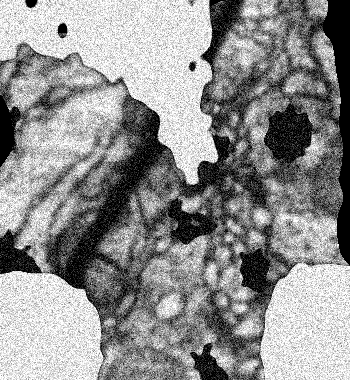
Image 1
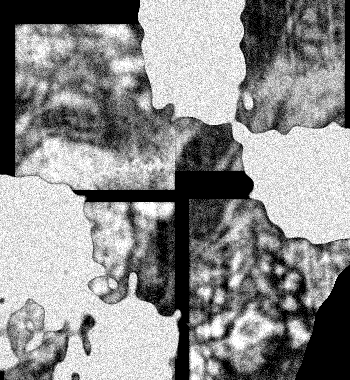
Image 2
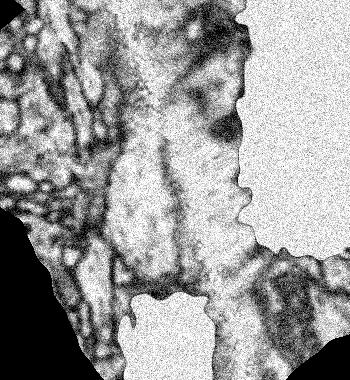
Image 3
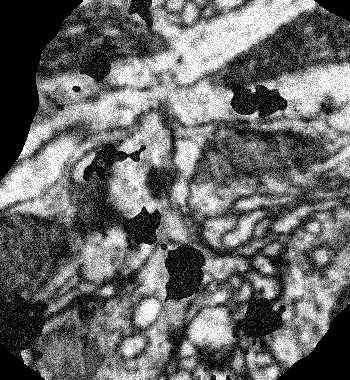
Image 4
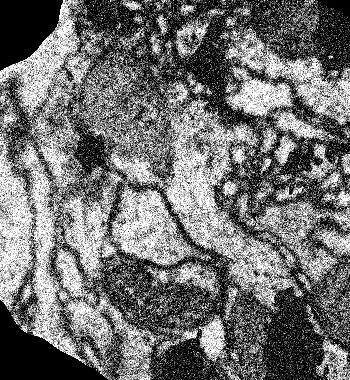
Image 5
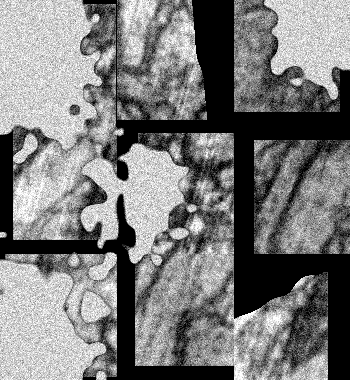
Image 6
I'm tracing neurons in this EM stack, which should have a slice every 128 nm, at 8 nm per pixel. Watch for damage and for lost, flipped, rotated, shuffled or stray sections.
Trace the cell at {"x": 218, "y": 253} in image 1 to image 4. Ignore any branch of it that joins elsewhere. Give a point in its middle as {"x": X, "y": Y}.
{"x": 222, "y": 296}

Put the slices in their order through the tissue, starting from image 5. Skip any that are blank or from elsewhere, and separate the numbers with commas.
5, 1, 4, 6, 2, 3

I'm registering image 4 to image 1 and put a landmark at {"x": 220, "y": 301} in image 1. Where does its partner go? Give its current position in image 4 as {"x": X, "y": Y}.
{"x": 186, "y": 331}

